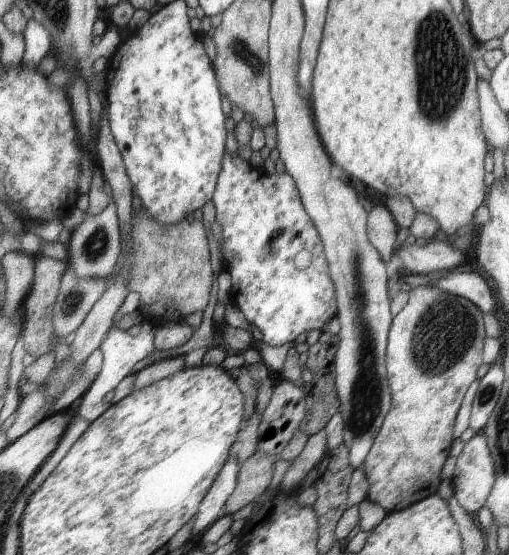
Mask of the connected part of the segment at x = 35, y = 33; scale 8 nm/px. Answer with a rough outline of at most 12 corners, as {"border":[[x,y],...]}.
{"border":[[32,18],[24,68],[37,69],[52,51],[50,29]]}

